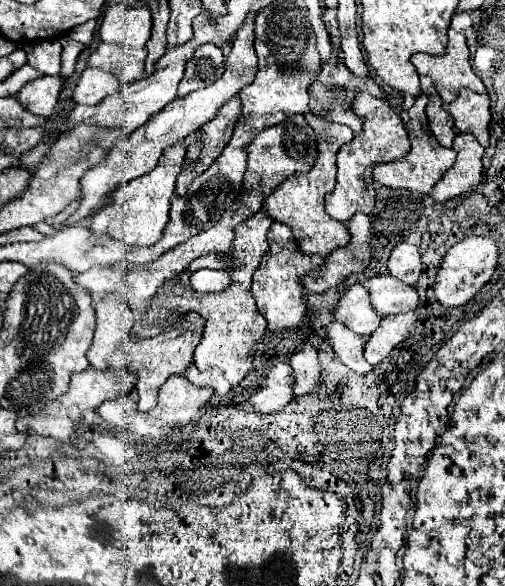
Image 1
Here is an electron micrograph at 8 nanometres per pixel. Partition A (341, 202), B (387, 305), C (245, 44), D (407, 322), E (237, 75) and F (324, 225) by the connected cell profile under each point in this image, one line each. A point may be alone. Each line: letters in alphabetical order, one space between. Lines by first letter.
A
B
C E
D
F

